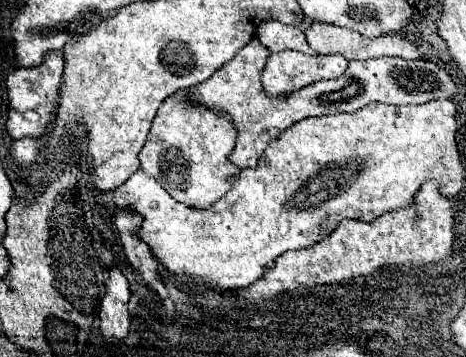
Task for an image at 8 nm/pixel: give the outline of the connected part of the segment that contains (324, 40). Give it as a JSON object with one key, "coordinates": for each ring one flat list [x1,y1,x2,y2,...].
{"coordinates":[[313,23,311,27,305,29,305,37,307,37,307,43,319,51,321,55,345,55,345,59,353,61,353,59,371,59,371,57,385,57,385,55,391,55,391,57,401,57,401,59,421,59,423,55,419,53,419,49,399,37,399,35,385,35,385,37,379,37,379,39,369,39,369,37,363,37,351,29,343,29,343,27,335,27,335,25,323,25,323,23]]}

